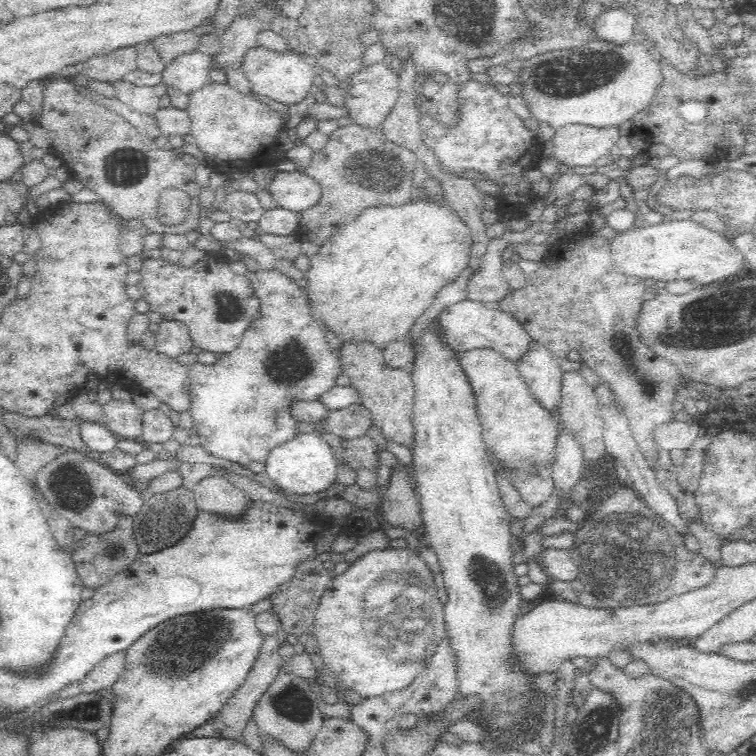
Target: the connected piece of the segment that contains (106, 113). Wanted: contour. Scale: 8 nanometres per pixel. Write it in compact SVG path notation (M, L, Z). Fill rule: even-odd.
M53 78L45 81L42 101L43 111L38 115L40 120L37 123L55 141L58 155L63 157L64 167L70 172L71 178L82 181L86 188L94 191L111 213L116 216L120 214L122 218L142 218L148 230L159 235L164 232L186 234L196 229L202 217L196 198L202 188L196 181L194 166L184 162L182 155L163 149L154 140L142 136L122 115L106 107L100 97L91 96L72 79ZM71 135L83 135L87 140L78 148L73 148L72 145L64 144ZM166 186L185 190L195 198L188 218L178 226L164 226L154 216L158 194Z

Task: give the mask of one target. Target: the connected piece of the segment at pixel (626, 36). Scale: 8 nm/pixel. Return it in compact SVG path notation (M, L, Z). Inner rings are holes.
M607 8L596 17L593 24L594 34L598 37L620 44L632 39L632 28L636 21L634 15L622 8Z

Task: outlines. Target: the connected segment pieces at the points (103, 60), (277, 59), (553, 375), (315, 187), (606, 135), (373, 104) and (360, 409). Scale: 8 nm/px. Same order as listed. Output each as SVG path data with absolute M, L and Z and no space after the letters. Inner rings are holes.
M135 46L119 48L108 56L94 57L79 65L85 77L99 81L124 79L129 72L134 72L138 68Z
M256 47L246 53L241 70L249 78L253 92L258 97L270 98L289 108L309 96L309 89L313 84L318 83L313 73L316 68L312 60L296 51L278 52L264 47Z
M536 345L535 351L530 356L526 356L524 360L520 360L517 364L521 375L528 383L532 394L538 399L538 402L554 416L558 414L563 399L562 387L564 372L560 369L559 360L542 345Z
M280 171L269 182L268 191L279 207L300 213L316 206L323 190L315 178L300 171Z
M567 124L553 135L553 154L570 168L592 166L612 146L617 146L620 136L622 132L616 125L600 128L591 124Z
M376 64L356 71L348 76L347 82L343 107L351 122L366 131L380 130L397 104L399 79L396 74L382 64Z
M361 401L330 410L327 421L328 429L332 429L338 437L362 437L368 434L372 426L376 426L373 414Z

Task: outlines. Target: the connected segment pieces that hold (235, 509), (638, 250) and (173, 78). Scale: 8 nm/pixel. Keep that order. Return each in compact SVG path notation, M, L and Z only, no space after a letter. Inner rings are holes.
M218 475L206 476L197 482L190 495L199 511L224 519L224 522L246 522L251 508L258 502L250 499L244 488Z
M671 219L668 224L656 224L656 226L646 226L642 230L626 232L622 236L615 238L616 244L612 246L611 256L616 258L616 264L624 268L624 272L632 276L642 276L642 278L656 278L656 280L692 280L698 284L721 284L731 281L734 276L742 276L749 269L747 258L743 252L726 237L716 230L706 230L701 224L696 224L692 219L675 220Z
M199 50L175 58L163 70L164 87L172 87L184 94L201 91L210 83L210 71L214 62Z

